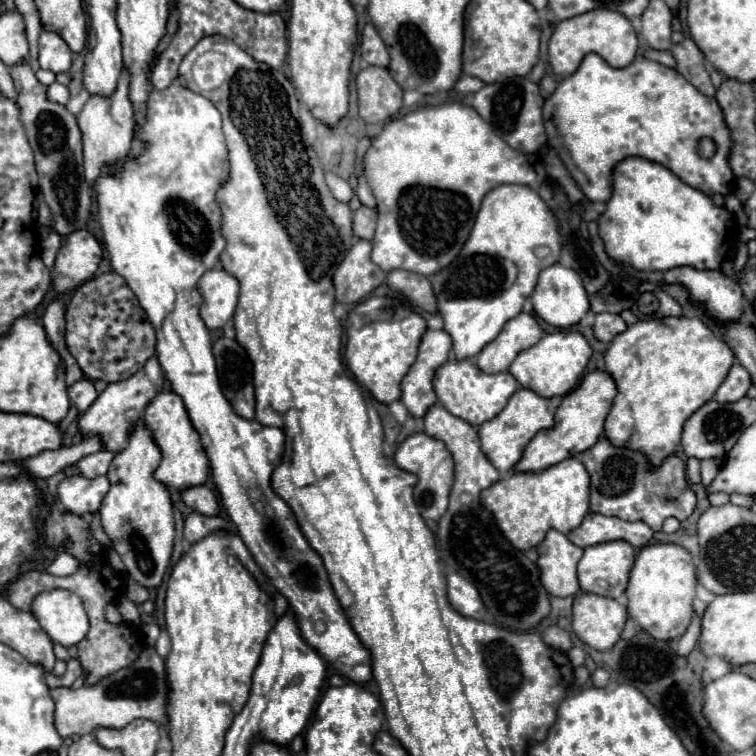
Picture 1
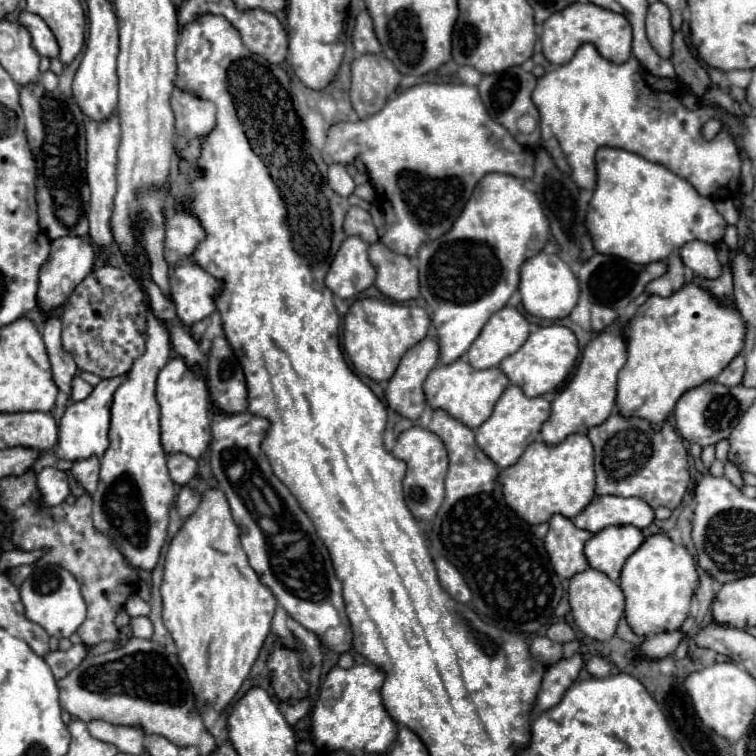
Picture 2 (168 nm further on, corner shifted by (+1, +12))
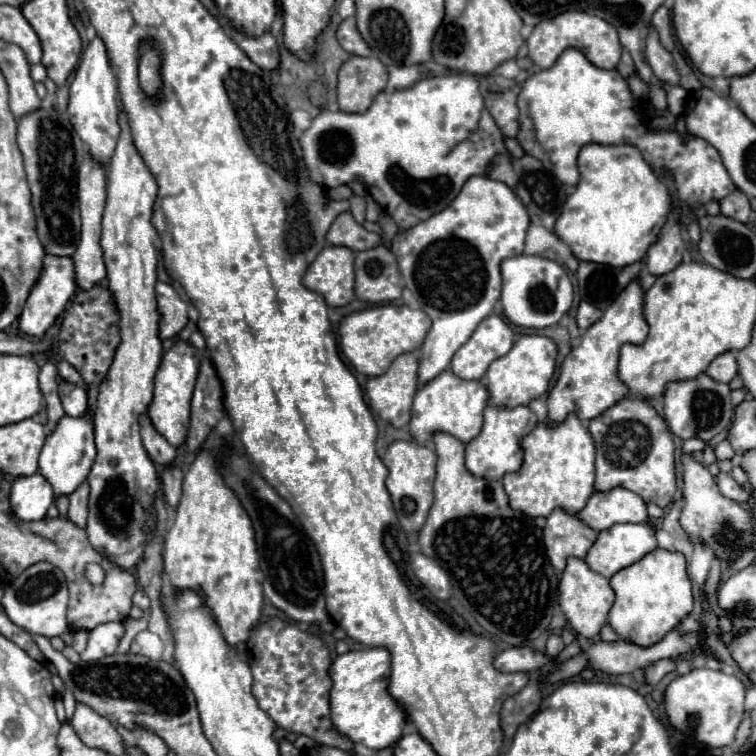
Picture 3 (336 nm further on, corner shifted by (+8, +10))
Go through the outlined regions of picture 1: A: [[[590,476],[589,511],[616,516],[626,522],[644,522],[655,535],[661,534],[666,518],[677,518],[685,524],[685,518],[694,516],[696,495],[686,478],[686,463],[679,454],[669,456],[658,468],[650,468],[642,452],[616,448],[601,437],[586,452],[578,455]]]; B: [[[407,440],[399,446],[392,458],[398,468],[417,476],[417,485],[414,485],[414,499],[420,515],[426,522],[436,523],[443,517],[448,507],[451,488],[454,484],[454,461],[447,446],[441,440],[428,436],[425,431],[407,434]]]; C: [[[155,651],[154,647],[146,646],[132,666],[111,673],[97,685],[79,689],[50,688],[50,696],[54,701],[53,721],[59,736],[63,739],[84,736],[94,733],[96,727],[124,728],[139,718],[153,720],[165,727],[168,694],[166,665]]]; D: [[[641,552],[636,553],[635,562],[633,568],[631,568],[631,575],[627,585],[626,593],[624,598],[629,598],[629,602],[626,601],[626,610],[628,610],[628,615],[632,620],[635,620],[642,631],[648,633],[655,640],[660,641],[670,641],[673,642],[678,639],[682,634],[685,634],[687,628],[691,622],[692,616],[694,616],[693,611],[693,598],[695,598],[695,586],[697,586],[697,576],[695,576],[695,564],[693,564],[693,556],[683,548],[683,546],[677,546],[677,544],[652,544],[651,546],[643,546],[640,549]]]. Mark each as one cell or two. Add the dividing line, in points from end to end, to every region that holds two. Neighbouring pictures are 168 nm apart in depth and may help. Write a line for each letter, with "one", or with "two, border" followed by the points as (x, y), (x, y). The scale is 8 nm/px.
A: one
B: one
C: one
D: one

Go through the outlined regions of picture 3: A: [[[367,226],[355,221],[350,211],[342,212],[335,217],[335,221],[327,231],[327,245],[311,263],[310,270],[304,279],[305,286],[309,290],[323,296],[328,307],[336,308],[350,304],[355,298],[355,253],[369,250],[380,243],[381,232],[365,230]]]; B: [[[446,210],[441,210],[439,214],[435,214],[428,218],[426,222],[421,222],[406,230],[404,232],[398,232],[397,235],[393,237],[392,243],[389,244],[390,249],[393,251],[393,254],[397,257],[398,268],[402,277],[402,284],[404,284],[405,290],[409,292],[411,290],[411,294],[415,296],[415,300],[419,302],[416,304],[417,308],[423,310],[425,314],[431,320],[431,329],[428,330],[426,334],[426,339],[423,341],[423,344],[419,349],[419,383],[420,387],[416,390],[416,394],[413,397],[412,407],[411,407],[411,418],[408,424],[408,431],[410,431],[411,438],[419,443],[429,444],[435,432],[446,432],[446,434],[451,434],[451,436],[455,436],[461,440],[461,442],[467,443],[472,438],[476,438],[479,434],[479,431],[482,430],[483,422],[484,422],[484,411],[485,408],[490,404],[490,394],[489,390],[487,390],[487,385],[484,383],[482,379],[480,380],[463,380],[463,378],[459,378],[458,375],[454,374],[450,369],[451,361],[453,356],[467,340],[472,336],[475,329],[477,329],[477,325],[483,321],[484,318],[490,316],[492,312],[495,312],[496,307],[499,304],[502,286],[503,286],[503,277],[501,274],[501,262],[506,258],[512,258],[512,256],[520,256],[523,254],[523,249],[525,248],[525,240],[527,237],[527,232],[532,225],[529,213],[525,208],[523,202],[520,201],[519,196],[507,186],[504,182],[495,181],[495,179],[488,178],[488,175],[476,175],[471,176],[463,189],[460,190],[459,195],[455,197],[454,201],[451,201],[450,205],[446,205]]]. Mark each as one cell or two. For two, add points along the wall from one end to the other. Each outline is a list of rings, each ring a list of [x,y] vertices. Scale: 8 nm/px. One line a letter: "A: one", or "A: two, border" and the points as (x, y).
A: two, border (327, 244), (346, 245), (355, 252)
B: two, border (449, 369), (444, 369), (420, 385)

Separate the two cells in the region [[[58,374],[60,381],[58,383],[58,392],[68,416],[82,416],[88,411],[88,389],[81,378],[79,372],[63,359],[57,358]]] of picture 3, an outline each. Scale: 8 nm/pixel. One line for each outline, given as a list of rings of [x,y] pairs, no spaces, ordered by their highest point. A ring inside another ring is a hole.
[[[57,358],[58,361],[58,374],[60,379],[66,380],[66,382],[71,382],[71,384],[77,384],[83,388],[87,388],[86,384],[81,378],[79,372],[63,359]]]
[[[60,379],[58,392],[66,415],[77,417],[82,416],[84,412],[88,411],[87,388]]]

